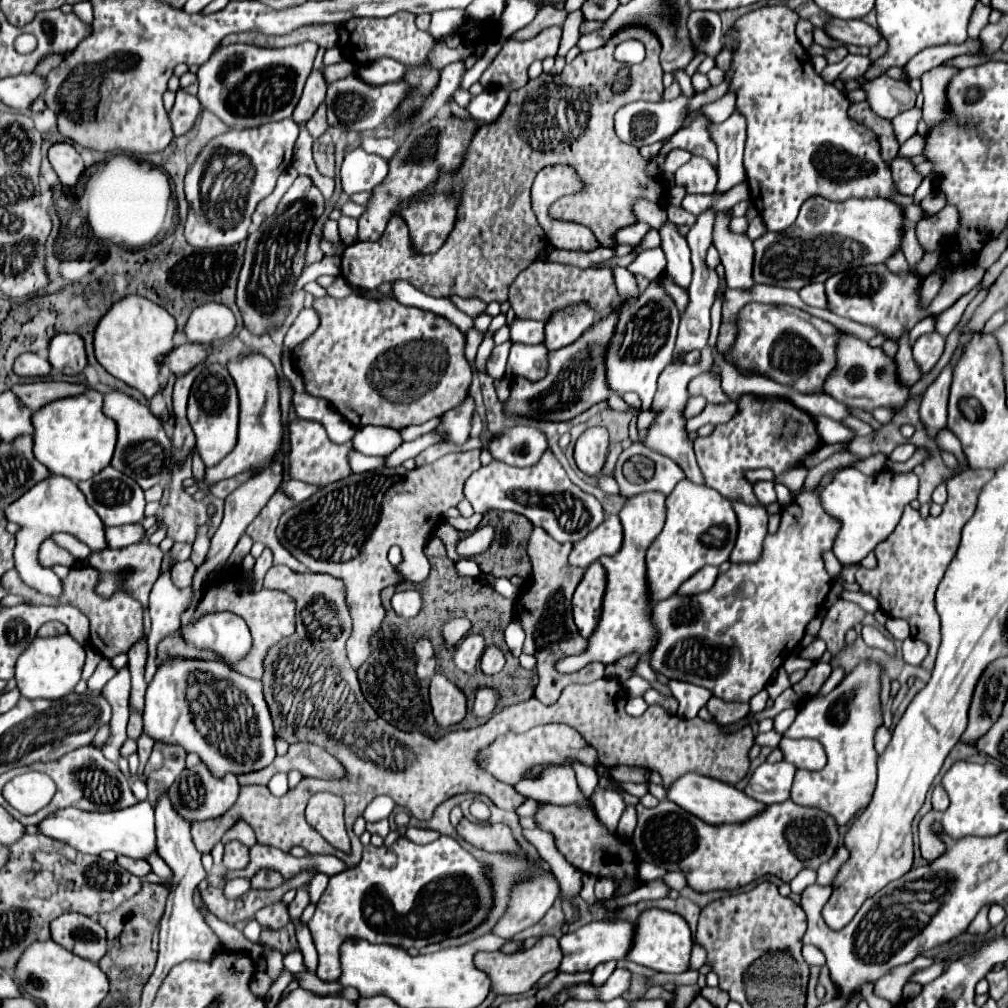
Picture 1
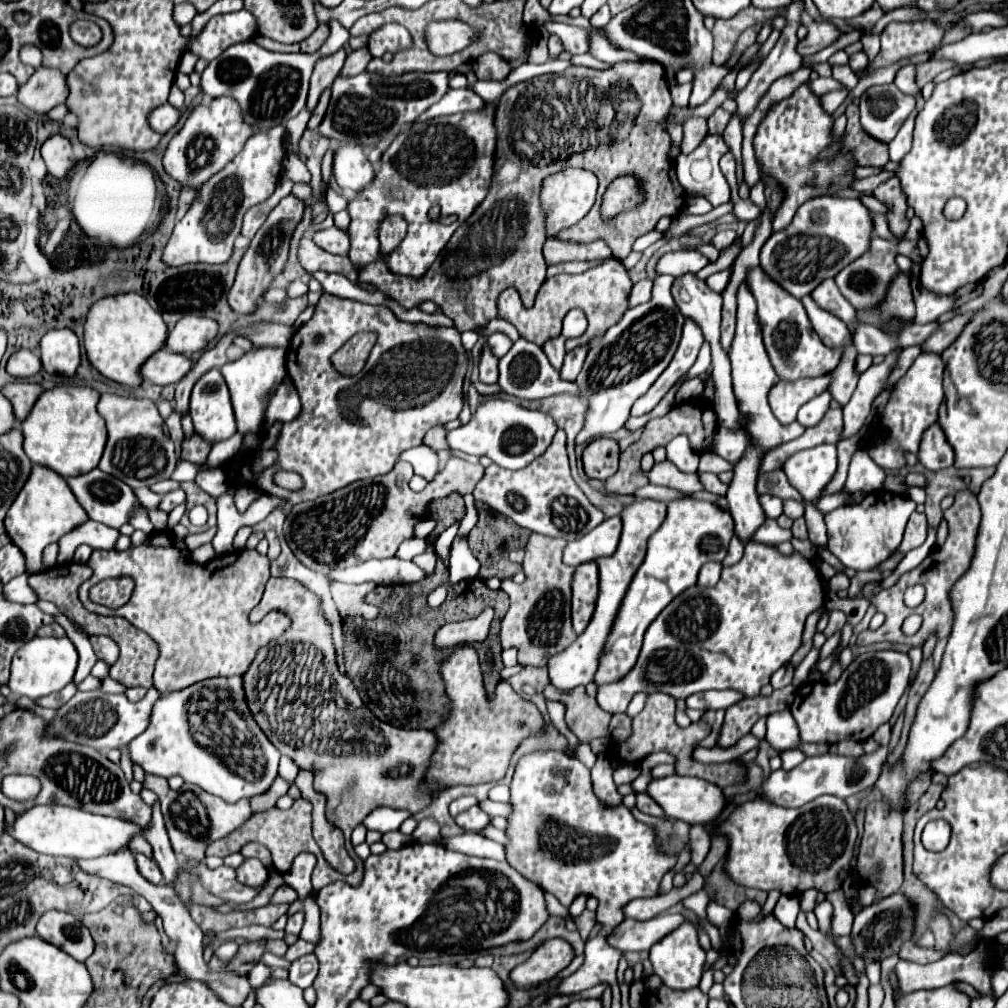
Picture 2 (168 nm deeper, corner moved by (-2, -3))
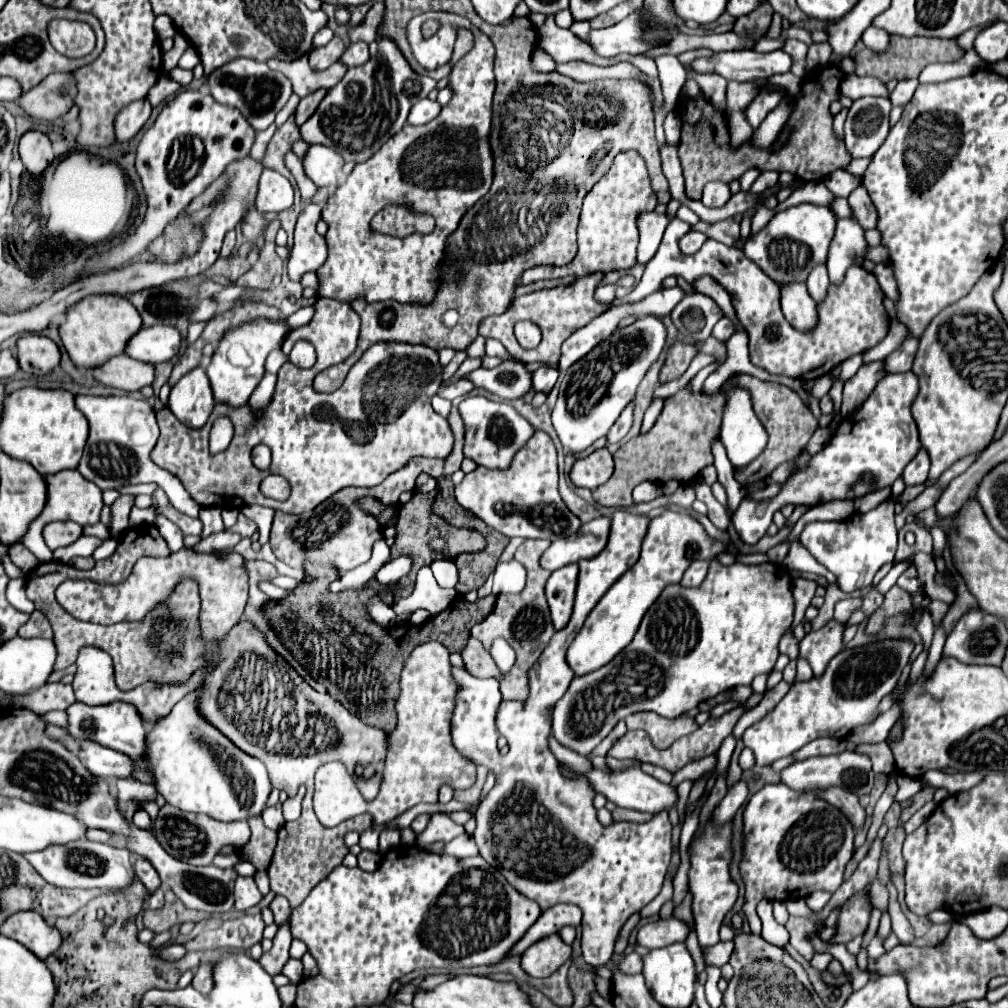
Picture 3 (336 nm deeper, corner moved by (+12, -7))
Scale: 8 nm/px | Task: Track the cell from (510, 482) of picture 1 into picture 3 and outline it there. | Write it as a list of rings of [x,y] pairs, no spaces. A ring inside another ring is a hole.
[[[538,430],[528,444],[514,456],[508,470],[488,470],[478,466],[466,474],[462,484],[456,488],[456,500],[462,508],[474,512],[488,526],[504,536],[520,538],[546,538],[558,540],[574,534],[582,522],[574,516],[558,492],[558,462],[552,438]]]

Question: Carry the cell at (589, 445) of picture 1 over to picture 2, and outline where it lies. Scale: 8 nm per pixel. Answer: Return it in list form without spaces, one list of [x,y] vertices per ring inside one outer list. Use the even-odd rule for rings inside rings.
[[[612,438],[592,440],[582,454],[586,476],[598,480],[606,480],[612,474],[616,474],[618,460],[620,460],[620,446]]]

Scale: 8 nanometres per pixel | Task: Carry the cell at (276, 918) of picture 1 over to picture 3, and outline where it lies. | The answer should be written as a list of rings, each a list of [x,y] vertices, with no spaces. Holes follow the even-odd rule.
[[[208,962],[208,964],[202,964],[198,966],[196,974],[194,974],[194,980],[192,980],[192,986],[200,992],[200,994],[210,994],[212,988],[214,988],[214,964]]]

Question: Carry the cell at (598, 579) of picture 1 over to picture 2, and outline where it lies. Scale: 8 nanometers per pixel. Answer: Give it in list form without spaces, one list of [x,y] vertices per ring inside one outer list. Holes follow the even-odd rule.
[[[586,562],[576,566],[572,578],[572,624],[574,632],[582,634],[596,606],[598,594],[598,566],[596,562]]]

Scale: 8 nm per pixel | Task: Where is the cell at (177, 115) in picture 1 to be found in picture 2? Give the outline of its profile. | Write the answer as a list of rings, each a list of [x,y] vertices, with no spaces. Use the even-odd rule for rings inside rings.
[[[162,104],[158,108],[154,108],[150,114],[148,114],[148,124],[154,132],[160,132],[164,134],[166,130],[170,130],[180,118],[180,110],[176,110],[174,106],[170,104]]]

